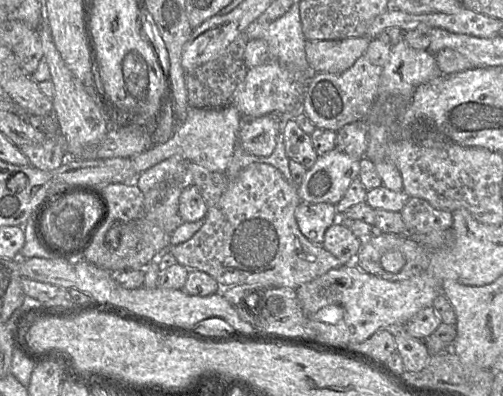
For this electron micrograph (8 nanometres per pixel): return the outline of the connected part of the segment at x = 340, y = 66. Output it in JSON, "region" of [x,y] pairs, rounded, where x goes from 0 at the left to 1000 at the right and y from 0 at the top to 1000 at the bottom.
{"region":[[[728,91],[682,101],[608,101],[608,152],[622,184],[676,187],[726,136],[736,104]]]}

